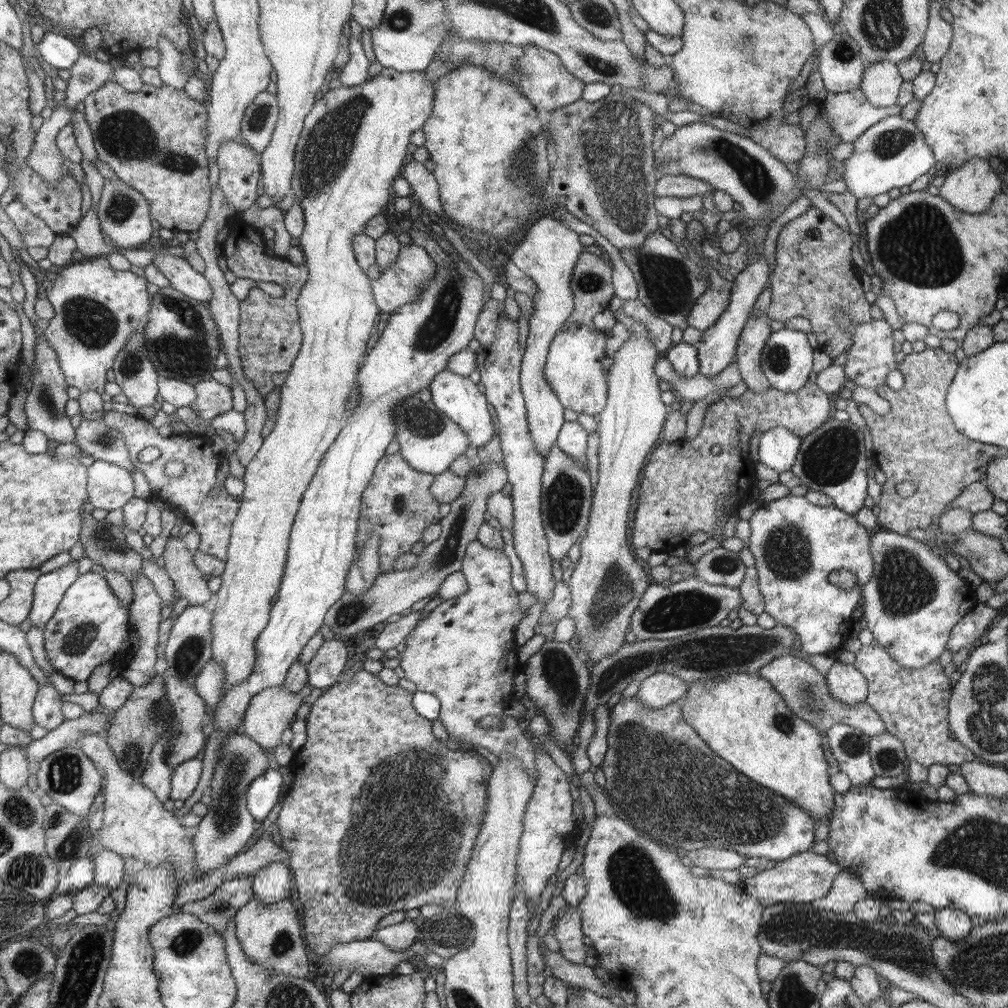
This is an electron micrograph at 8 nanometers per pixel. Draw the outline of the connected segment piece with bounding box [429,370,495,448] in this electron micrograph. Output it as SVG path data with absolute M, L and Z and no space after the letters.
M442 371L439 375L436 375L432 379L431 386L429 387L432 394L431 401L436 407L440 408L446 416L449 416L456 424L463 428L469 439L471 440L471 446L484 446L494 434L494 426L492 424L492 418L488 411L488 403L486 397L478 388L476 384L466 378L466 376L460 376L458 373L450 371Z

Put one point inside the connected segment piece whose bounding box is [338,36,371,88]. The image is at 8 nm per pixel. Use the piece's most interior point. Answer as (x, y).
(355, 73)

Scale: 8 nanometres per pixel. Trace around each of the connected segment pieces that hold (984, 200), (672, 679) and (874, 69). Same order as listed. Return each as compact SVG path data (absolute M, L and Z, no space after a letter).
M976 157L962 168L945 171L945 181L939 188L939 195L956 210L982 214L991 208L1000 188L1002 182L990 168L990 163Z
M658 671L642 681L636 697L653 709L662 709L682 700L688 689L689 683L679 676Z
M889 60L881 61L866 66L859 91L870 104L884 108L895 104L905 81L902 74L898 74L896 64Z

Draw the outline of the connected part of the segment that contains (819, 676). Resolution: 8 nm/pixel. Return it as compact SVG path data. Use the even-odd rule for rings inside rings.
M794 654L786 658L772 660L770 664L763 666L759 675L764 677L780 693L783 701L796 716L803 717L808 724L815 725L822 732L828 732L835 724L847 724L860 729L868 736L876 736L886 731L886 725L882 717L866 701L855 705L846 704L837 699L829 689L827 675L820 673L812 664Z

